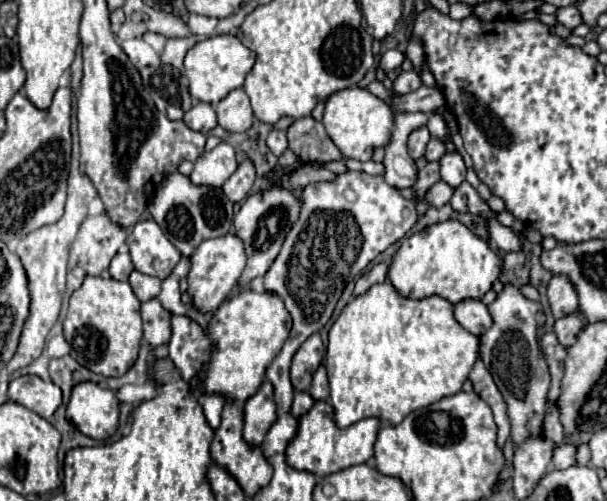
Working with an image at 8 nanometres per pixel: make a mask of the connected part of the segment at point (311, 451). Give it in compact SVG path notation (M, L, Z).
M324 400L314 402L314 406L298 418L296 436L286 446L286 462L296 470L306 470L320 478L356 464L364 464L374 454L374 440L378 428L380 420L366 418L342 430L334 424L334 408Z

